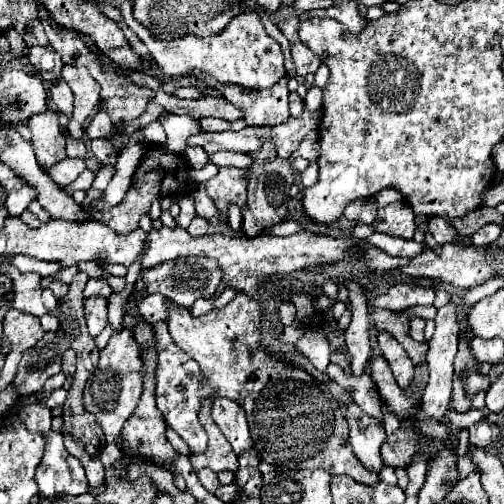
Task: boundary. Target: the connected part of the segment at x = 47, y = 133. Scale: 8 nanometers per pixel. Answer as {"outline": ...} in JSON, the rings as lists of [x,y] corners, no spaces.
{"outline":[[[46,109],[44,113],[32,115],[26,127],[34,137],[30,143],[36,151],[36,161],[44,171],[66,159],[66,141],[60,135],[60,123],[56,111]]]}

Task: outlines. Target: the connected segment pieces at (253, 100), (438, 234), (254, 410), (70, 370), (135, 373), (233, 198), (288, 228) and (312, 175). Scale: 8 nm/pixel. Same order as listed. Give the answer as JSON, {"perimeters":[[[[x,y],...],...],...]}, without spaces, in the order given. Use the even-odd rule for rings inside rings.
{"perimeters":[[[[200,75],[208,85],[216,87],[230,103],[238,109],[242,109],[242,119],[248,125],[278,125],[284,123],[288,113],[288,87],[286,81],[276,83],[274,87],[258,93],[242,93],[238,85],[226,85],[226,83],[214,83],[214,79],[206,79],[206,75]]],[[[442,217],[428,219],[428,233],[432,233],[432,237],[436,239],[438,245],[446,245],[446,243],[454,241],[454,227]]],[[[238,291],[228,305],[214,309],[202,317],[194,317],[190,309],[170,299],[166,299],[166,307],[166,323],[172,339],[200,365],[200,383],[214,389],[214,397],[202,399],[202,409],[198,413],[198,419],[208,433],[208,447],[204,453],[190,455],[194,471],[208,467],[214,473],[236,473],[238,469],[238,455],[232,451],[230,443],[210,415],[212,403],[216,399],[228,397],[236,403],[242,403],[246,409],[250,435],[262,461],[278,469],[324,469],[330,475],[348,475],[364,485],[374,485],[380,481],[378,475],[370,475],[370,471],[366,471],[350,451],[344,413],[340,409],[340,403],[326,391],[326,385],[316,381],[300,365],[288,363],[280,355],[274,355],[270,347],[264,345],[266,313],[258,301],[250,299],[244,291]],[[264,389],[266,395],[262,395]]],[[[68,349],[62,357],[62,373],[74,375],[74,371],[76,371],[76,355],[74,355],[74,351]]],[[[122,329],[120,333],[112,335],[108,345],[100,351],[100,361],[94,377],[88,379],[86,391],[84,391],[84,403],[88,405],[88,411],[96,415],[103,429],[106,448],[100,454],[105,469],[106,483],[112,483],[116,477],[120,477],[122,452],[117,448],[115,439],[122,429],[122,423],[132,415],[134,407],[138,405],[138,395],[142,393],[142,375],[140,375],[142,363],[138,359],[138,345],[134,343],[128,329]]],[[[220,167],[218,175],[204,183],[206,195],[214,201],[222,215],[228,213],[230,205],[238,205],[240,209],[246,207],[246,183],[248,171],[238,167]]],[[[286,221],[282,225],[274,225],[270,229],[270,235],[292,235],[292,233],[298,233],[302,229],[302,225],[294,223],[294,221]]],[[[317,160],[310,162],[308,165],[308,169],[300,175],[300,183],[304,185],[304,187],[310,187],[310,185],[314,185],[318,181],[318,164]]]]}

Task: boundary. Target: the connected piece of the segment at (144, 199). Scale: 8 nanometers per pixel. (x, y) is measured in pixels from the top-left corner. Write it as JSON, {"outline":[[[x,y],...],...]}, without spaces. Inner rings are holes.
{"outline":[[[150,145],[142,157],[142,161],[138,163],[134,175],[132,175],[132,185],[126,193],[126,197],[110,207],[110,209],[104,209],[104,211],[96,211],[92,213],[92,219],[108,225],[112,231],[120,233],[120,235],[128,235],[130,231],[138,229],[138,221],[142,215],[148,213],[150,205],[154,201],[162,201],[164,197],[176,197],[176,195],[186,195],[186,193],[192,193],[194,189],[194,183],[190,181],[188,177],[188,161],[184,159],[184,155],[176,155],[176,153],[168,153],[162,145]]]}

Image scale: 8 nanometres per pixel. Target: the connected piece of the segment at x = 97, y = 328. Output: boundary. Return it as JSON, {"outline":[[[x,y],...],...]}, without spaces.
{"outline":[[[94,297],[84,301],[86,323],[92,337],[96,337],[108,325],[108,301],[104,297]]]}

